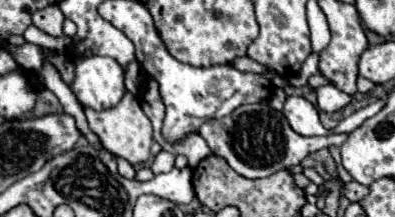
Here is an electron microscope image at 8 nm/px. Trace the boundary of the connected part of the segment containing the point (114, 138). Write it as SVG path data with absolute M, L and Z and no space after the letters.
M125 92L125 96L121 98L121 104L109 108L109 110L101 110L101 112L85 108L85 116L89 120L89 128L97 134L101 146L107 152L111 152L117 158L125 158L133 166L149 160L149 156L151 156L149 148L153 144L153 130L151 130L149 118L141 110L137 96L133 96L131 92Z

